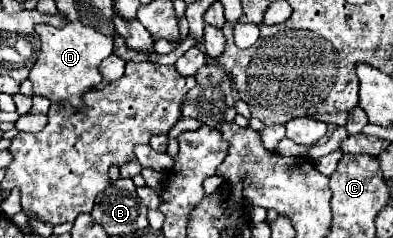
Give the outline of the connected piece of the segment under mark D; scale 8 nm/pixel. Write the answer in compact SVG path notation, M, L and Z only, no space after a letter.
M71 21L61 29L45 23L35 25L35 33L41 39L41 51L29 71L33 95L47 97L51 103L67 101L79 111L85 105L83 95L93 91L103 81L99 65L113 53L113 37L105 37L87 25Z

